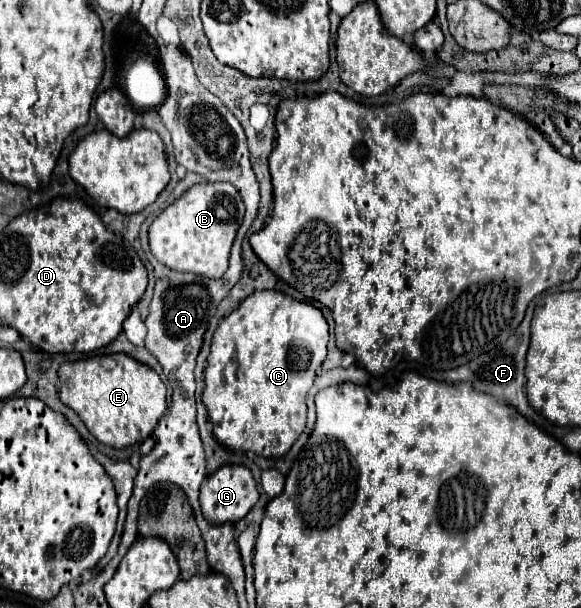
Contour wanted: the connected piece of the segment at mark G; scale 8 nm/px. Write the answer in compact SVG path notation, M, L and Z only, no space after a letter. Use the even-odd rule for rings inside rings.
M224 465L212 475L206 477L200 489L200 507L206 517L206 521L214 525L224 525L224 523L236 523L248 515L248 511L256 505L258 501L258 489L256 481L250 473L248 467L244 465Z

